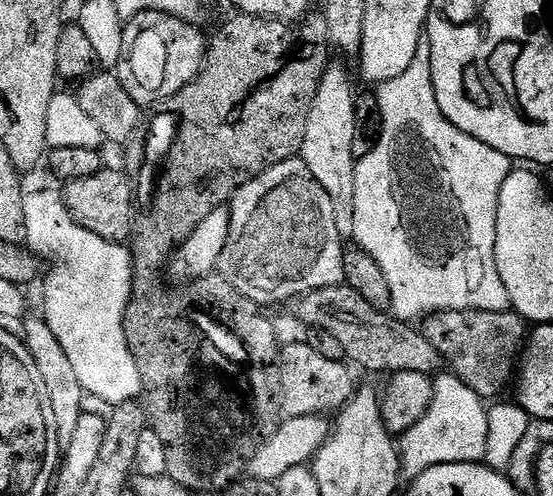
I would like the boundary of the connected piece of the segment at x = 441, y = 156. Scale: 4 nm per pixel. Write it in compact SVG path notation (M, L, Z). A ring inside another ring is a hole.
M424 42L417 46L417 54L413 63L405 70L405 74L397 74L389 82L378 85L377 95L381 102L381 134L377 146L371 153L355 165L355 197L353 198L353 222L351 232L355 236L354 243L375 259L381 274L385 274L385 282L389 282L391 291L391 307L396 320L415 322L415 319L426 317L437 312L506 312L511 308L511 299L505 290L505 282L501 282L501 274L497 274L495 261L495 243L497 242L497 202L499 191L513 171L513 162L505 154L493 150L493 146L485 146L485 142L477 142L469 134L457 130L453 122L441 114L441 106L437 106L437 98L433 90L433 74L431 73L431 46Z

